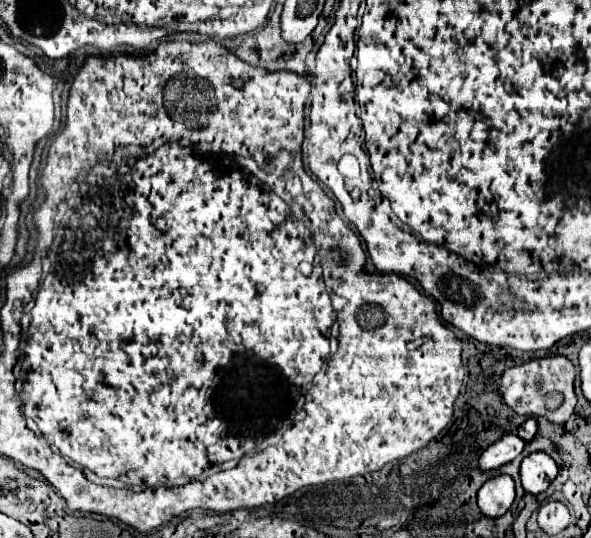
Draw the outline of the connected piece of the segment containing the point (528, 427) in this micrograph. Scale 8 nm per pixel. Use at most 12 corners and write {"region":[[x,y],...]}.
{"region":[[527,419],[517,435],[529,443],[537,435],[537,421]]}

